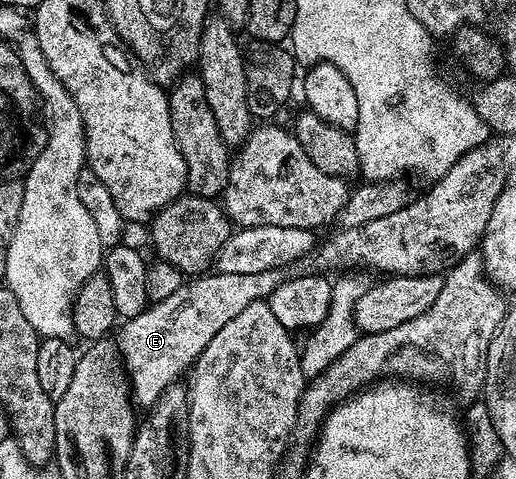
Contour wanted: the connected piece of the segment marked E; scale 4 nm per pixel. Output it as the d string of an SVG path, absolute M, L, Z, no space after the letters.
M287 269L256 271L250 275L208 271L184 280L173 295L148 304L141 315L126 318L122 322L123 330L122 325L118 330L117 344L134 400L143 407L154 405L168 386L176 384L179 376L194 366L201 351L209 347L209 339L213 339L229 319L237 319L245 307L270 298L272 291L285 283L288 276Z

